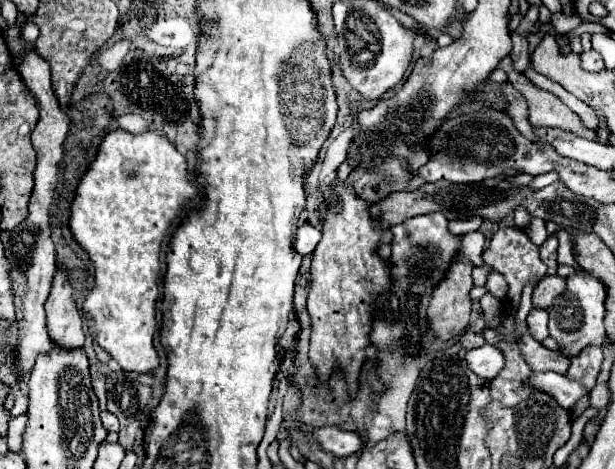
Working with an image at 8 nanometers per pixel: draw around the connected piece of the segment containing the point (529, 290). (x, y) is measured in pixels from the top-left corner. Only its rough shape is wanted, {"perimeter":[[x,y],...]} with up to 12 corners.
{"perimeter":[[534,282],[522,291],[514,335],[534,371],[566,373],[570,359],[542,347],[526,327]]}

